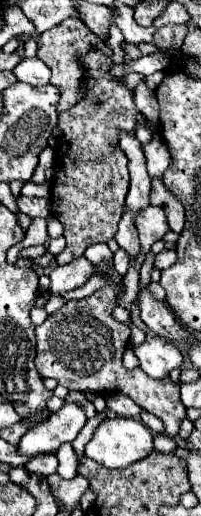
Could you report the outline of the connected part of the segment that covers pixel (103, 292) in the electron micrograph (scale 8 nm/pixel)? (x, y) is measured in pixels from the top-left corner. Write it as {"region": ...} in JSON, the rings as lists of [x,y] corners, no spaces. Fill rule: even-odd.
{"region":[[[101,288],[95,294],[69,300],[61,310],[47,316],[47,320],[35,328],[37,356],[35,366],[41,378],[53,378],[69,390],[89,390],[95,394],[125,394],[143,410],[155,414],[165,424],[169,436],[177,436],[179,426],[185,418],[185,406],[179,400],[179,386],[167,380],[153,380],[141,368],[127,370],[121,362],[123,352],[129,344],[131,328],[113,318],[115,290]]]}

